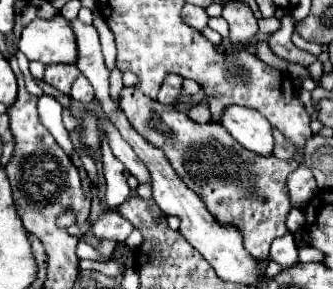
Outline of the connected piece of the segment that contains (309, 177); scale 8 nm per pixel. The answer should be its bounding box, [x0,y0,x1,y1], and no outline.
[287,167,317,207]

